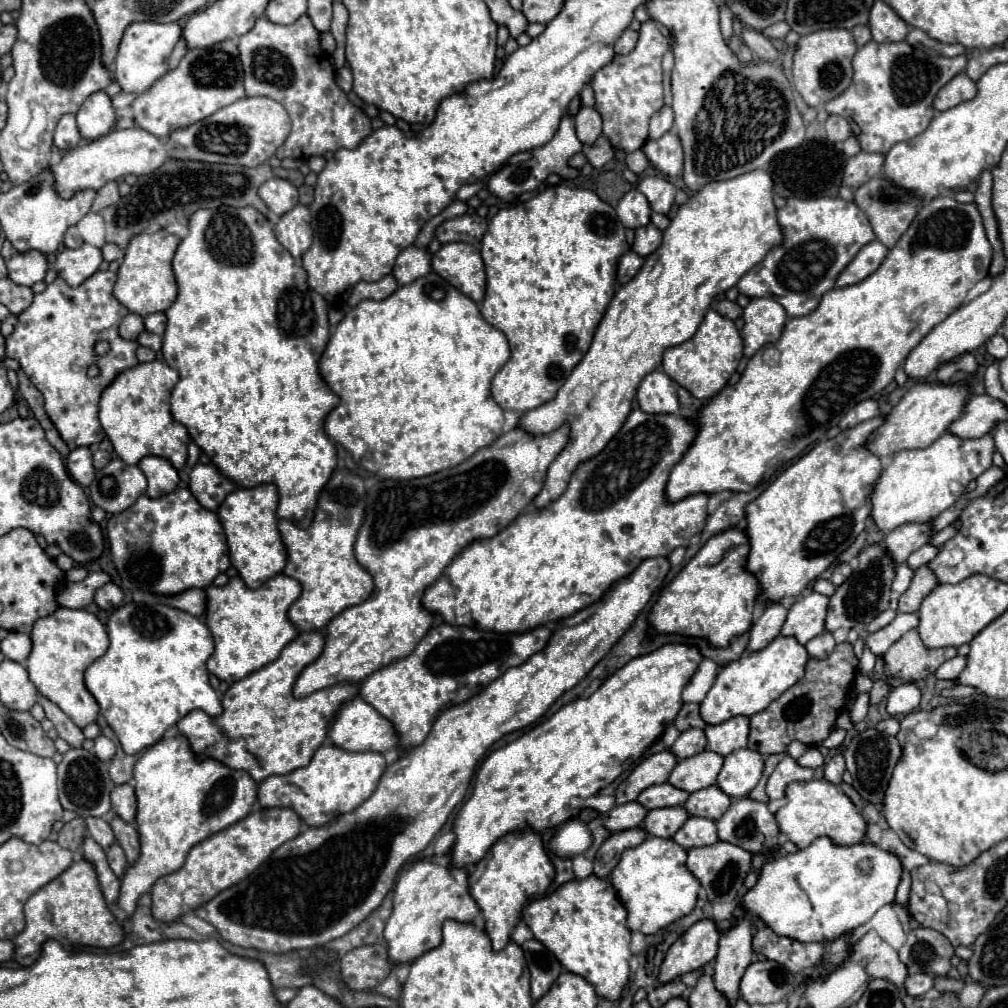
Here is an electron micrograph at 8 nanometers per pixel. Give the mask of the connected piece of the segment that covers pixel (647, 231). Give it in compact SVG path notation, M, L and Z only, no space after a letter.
M652 223L636 229L636 239L632 243L632 251L638 253L640 257L648 257L660 247L662 241L662 231L656 229Z

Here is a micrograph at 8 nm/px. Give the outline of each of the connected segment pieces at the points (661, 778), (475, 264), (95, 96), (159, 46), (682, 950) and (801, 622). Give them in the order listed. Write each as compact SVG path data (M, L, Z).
M668 749L662 751L662 753L646 757L642 763L638 763L634 767L634 771L628 775L628 779L618 785L616 795L614 795L616 805L636 801L636 797L650 785L666 783L676 763L678 763L678 759Z
M446 243L432 257L432 269L472 301L482 301L486 275L480 249L468 243Z
M104 91L92 93L92 97L88 97L80 111L76 113L76 123L84 139L98 139L106 135L112 129L114 121L116 121L114 107Z
M132 23L120 41L120 49L114 61L114 79L122 87L122 91L136 95L144 93L158 77L162 77L168 71L168 57L180 35L182 29L178 23Z
M698 921L694 923L666 953L658 983L670 983L678 979L684 973L696 971L710 963L716 957L718 951L718 939L720 933L716 929L714 921Z
M810 591L800 597L790 609L782 625L784 637L794 637L800 645L806 645L812 637L824 631L824 613L828 609L828 597Z

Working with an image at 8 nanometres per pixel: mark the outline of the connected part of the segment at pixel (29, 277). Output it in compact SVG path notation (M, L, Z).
M28 251L28 253L14 253L12 259L6 263L8 267L8 279L16 285L34 285L38 281L44 281L48 263L42 253Z

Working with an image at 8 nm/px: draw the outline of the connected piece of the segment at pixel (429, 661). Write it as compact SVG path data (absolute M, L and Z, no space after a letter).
M438 623L408 657L374 671L360 685L360 697L394 723L402 749L412 749L410 745L420 745L426 739L440 709L468 701L500 677L504 669L522 665L532 653L544 649L550 633L548 627L536 627L526 633L492 633Z

